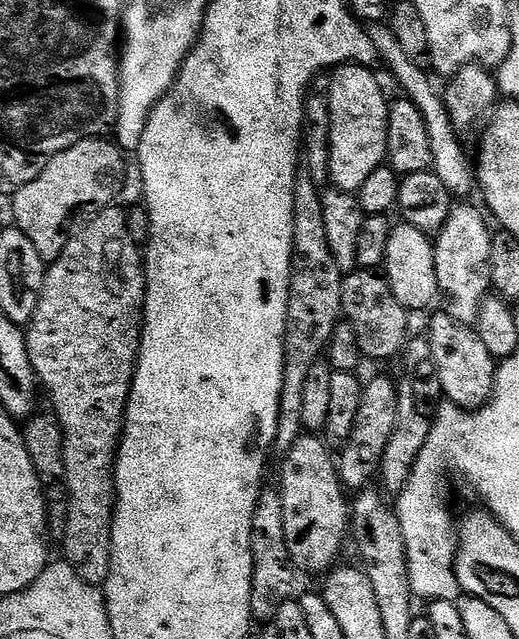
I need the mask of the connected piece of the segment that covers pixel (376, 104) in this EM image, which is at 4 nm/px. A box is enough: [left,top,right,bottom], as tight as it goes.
[327,63,391,168]

